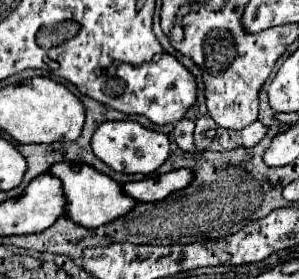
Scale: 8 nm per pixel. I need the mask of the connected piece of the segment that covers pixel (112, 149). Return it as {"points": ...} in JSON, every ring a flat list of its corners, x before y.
{"points":[[104,121,92,137,92,149,94,149,96,157,102,159,114,171,148,175,148,173,156,171,168,159,170,139,166,133,146,129,136,121]]}

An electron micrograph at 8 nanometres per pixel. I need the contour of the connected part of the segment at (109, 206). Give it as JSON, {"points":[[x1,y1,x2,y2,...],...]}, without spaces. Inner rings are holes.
{"points":[[62,163,62,165,54,165,54,169,50,169,50,173,54,173,58,179,62,179,64,193,68,197,66,217,74,217,74,221,78,221,80,225,86,225,86,227,106,225,118,217,128,215,134,209,134,205,138,205,138,201,134,201,130,195,124,193,120,183,116,183,114,179,96,171,90,165]]}

